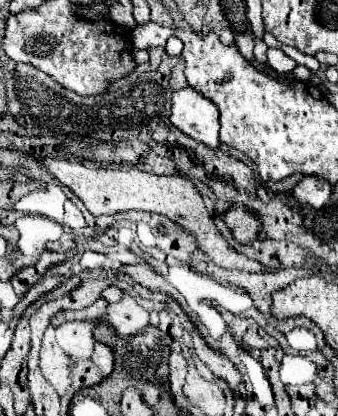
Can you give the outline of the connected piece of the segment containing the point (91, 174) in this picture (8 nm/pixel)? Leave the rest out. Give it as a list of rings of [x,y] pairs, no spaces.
[[[35,158],[41,166],[47,168],[47,172],[57,178],[63,186],[67,186],[93,216],[101,214],[117,214],[127,210],[145,210],[155,212],[177,226],[181,226],[187,234],[191,234],[197,240],[197,248],[207,254],[217,266],[221,268],[241,268],[249,272],[265,272],[267,268],[261,266],[255,260],[249,260],[243,254],[237,254],[233,248],[227,246],[223,236],[217,232],[209,212],[205,210],[203,198],[197,192],[197,188],[191,184],[189,178],[183,176],[159,176],[151,172],[143,172],[137,168],[127,170],[103,170],[103,168],[87,168],[83,164],[71,164],[67,160],[51,160],[51,158]]]

